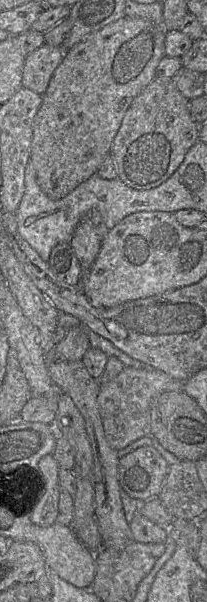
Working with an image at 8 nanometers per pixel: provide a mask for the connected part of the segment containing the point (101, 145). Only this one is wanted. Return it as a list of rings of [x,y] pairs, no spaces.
[[[124,16],[100,30],[89,34],[79,43],[66,51],[61,64],[54,71],[47,90],[42,94],[42,103],[33,120],[33,137],[30,146],[30,162],[32,163],[36,180],[42,191],[52,200],[59,200],[72,192],[81,183],[96,174],[101,164],[110,155],[113,140],[120,128],[122,119],[135,97],[155,79],[155,71],[160,60],[165,56],[165,36],[168,32],[164,22],[156,23],[144,18]]]

